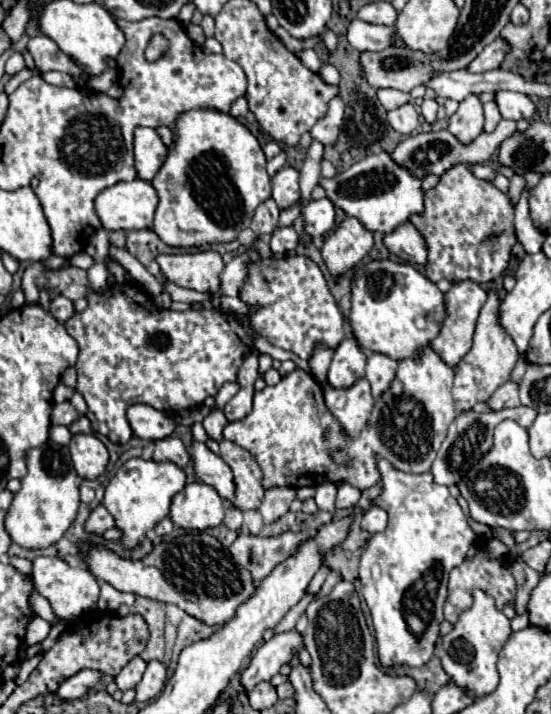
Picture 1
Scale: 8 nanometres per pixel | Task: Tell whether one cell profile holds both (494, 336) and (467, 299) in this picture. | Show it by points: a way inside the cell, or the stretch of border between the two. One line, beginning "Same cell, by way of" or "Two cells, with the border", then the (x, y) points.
Two cells, with the border (454, 367), (472, 348), (476, 323), (481, 308), (487, 301), (488, 292)

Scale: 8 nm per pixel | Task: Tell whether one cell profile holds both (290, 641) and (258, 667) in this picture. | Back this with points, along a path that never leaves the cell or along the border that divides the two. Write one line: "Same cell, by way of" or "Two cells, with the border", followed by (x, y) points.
Same cell, by way of (269, 650)

